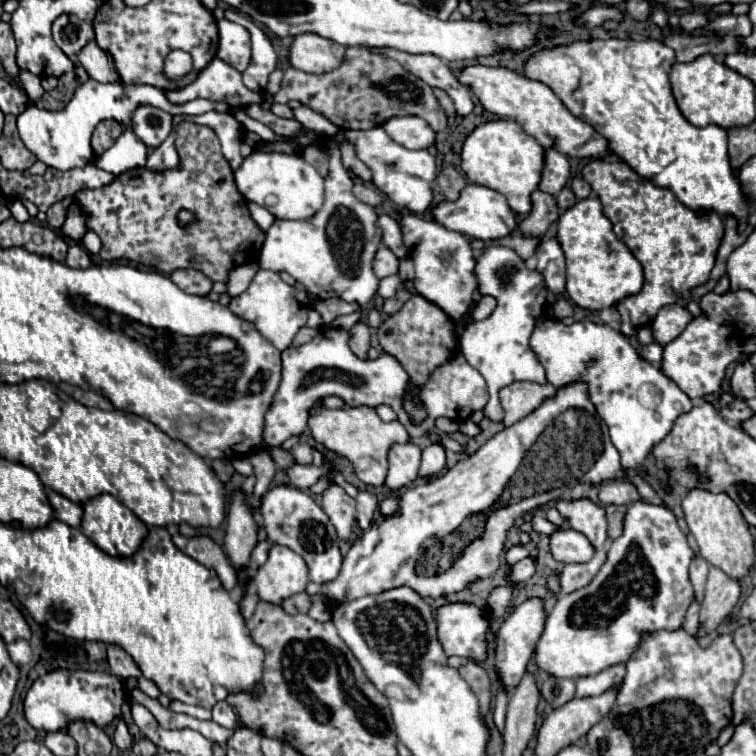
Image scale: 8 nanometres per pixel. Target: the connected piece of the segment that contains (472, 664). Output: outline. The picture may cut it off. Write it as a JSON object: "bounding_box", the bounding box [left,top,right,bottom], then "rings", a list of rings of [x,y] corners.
{"bounding_box":[458,661,492,715],"rings":[[[468,661],[464,667],[458,669],[462,679],[470,685],[470,689],[476,693],[478,701],[480,701],[480,713],[486,715],[490,709],[490,701],[492,701],[492,691],[490,691],[490,677],[488,673],[476,663],[476,661]]]}

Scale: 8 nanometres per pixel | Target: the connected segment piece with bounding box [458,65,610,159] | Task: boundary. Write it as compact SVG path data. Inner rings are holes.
M472 65L466 67L458 75L460 83L468 85L474 89L476 97L480 99L482 107L488 113L494 113L498 117L508 117L514 119L516 123L522 125L522 129L532 135L544 149L556 149L566 157L606 157L610 153L608 141L596 133L588 123L580 121L574 117L562 101L554 95L550 87L546 87L540 81L532 81L524 75L512 73L504 67L484 67L484 65Z

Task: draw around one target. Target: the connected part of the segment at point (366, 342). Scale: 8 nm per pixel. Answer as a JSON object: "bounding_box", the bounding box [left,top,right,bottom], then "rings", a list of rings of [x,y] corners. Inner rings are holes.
{"bounding_box":[350,321,370,359],"rings":[[[360,321],[350,329],[350,347],[356,357],[366,359],[368,349],[370,349],[370,329],[366,323]]]}

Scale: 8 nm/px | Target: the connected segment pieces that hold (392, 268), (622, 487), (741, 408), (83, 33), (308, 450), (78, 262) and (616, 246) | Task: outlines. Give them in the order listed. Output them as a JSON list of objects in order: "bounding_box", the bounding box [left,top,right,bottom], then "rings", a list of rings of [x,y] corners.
[{"bounding_box":[372,245,398,279],"rings":[[[384,245],[378,247],[372,265],[374,265],[374,273],[376,273],[378,279],[398,273],[398,257],[388,247],[384,247]]]},{"bounding_box":[600,481,640,505],"rings":[[[610,481],[608,485],[600,487],[600,501],[602,505],[616,503],[616,505],[628,505],[636,499],[640,499],[636,487],[630,481]]]},{"bounding_box":[720,393,752,425],"rings":[[[722,393],[720,397],[720,415],[724,417],[724,421],[728,421],[730,425],[738,425],[740,421],[748,419],[752,413],[752,409],[746,405],[744,399],[734,397],[732,393]]]},{"bounding_box":[52,15,94,59],"rings":[[[60,15],[52,23],[52,35],[56,45],[72,59],[80,53],[80,49],[94,39],[92,25],[78,19],[76,15]]]},{"bounding_box":[292,443,312,465],"rings":[[[298,443],[298,445],[292,449],[292,457],[294,457],[296,463],[310,465],[310,463],[312,463],[312,447],[306,445],[306,443]]]},{"bounding_box":[66,245,90,269],"rings":[[[72,245],[68,249],[68,257],[66,257],[66,265],[74,267],[74,269],[88,269],[90,267],[90,257],[84,251],[84,247],[80,245]]]},{"bounding_box":[556,197,642,311],"rings":[[[598,197],[582,199],[560,215],[556,241],[566,255],[566,291],[578,307],[590,311],[606,309],[642,289],[642,265],[614,235]]]}]

